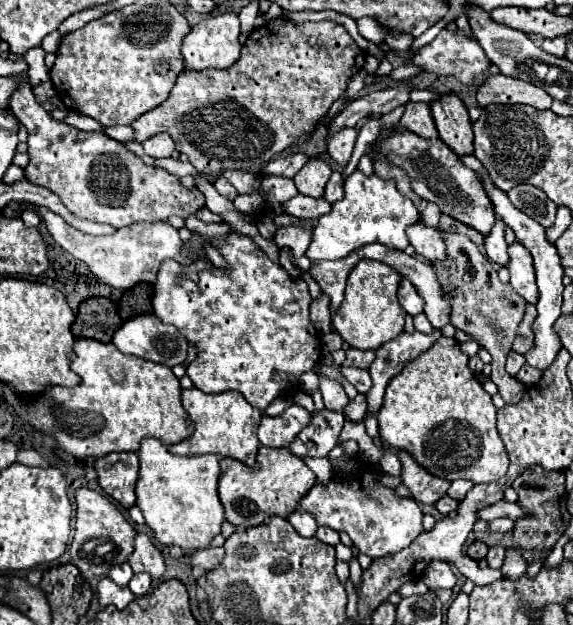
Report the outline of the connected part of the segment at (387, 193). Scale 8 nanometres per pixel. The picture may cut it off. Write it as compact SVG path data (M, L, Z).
M355 170L345 180L345 198L335 202L331 212L321 216L315 222L313 228L313 240L307 250L307 258L311 262L321 260L343 260L355 250L359 250L365 244L379 242L383 246L405 250L409 246L409 240L405 236L405 228L413 222L417 222L419 212L415 204L401 196L395 188L395 182L381 180L379 176L365 176L363 172Z

